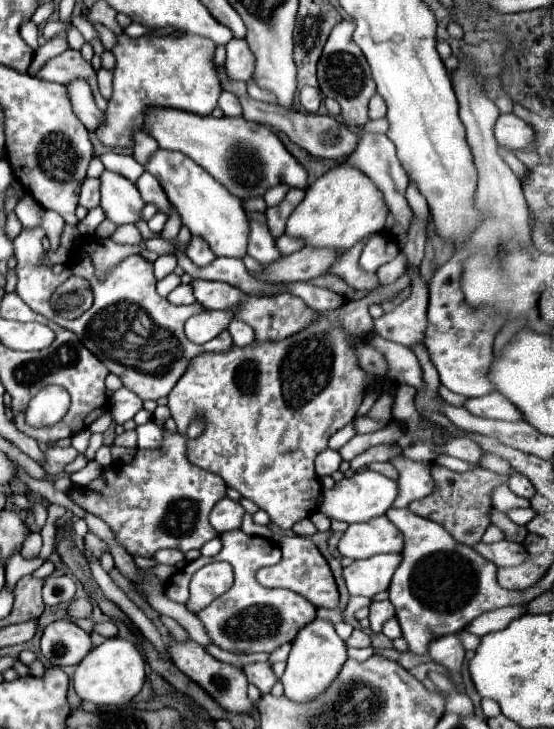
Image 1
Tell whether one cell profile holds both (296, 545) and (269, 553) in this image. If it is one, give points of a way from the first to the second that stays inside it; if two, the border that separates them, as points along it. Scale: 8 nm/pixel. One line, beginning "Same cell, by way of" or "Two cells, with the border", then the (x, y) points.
Two cells, with the border (257, 535), (274, 540), (282, 550), (281, 561), (274, 566), (261, 568), (257, 572), (257, 580), (267, 588), (286, 588), (307, 599)

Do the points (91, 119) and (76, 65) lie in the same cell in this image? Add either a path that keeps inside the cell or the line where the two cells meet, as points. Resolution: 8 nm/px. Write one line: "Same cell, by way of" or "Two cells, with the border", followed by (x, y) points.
Two cells, with the border (65, 85), (74, 79), (85, 79), (89, 83), (90, 91), (92, 91), (93, 93), (95, 104), (99, 107), (99, 110), (104, 111)

